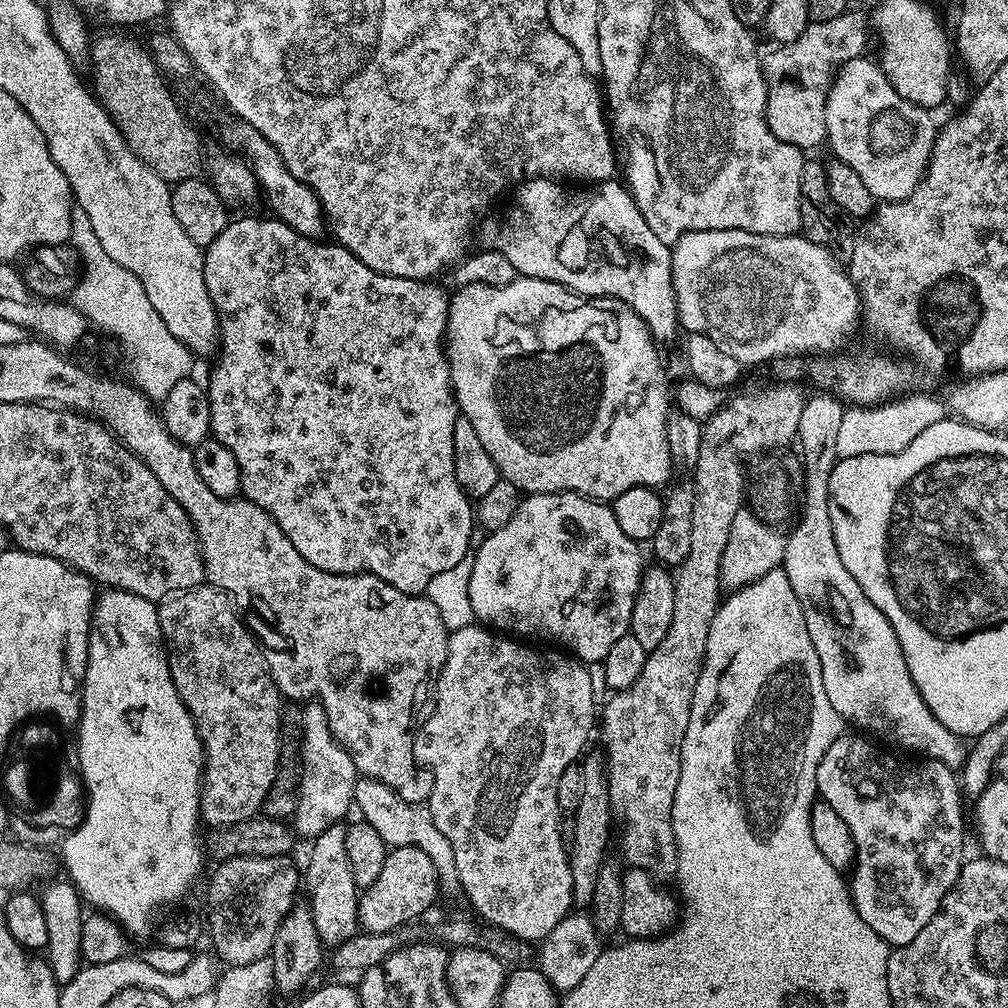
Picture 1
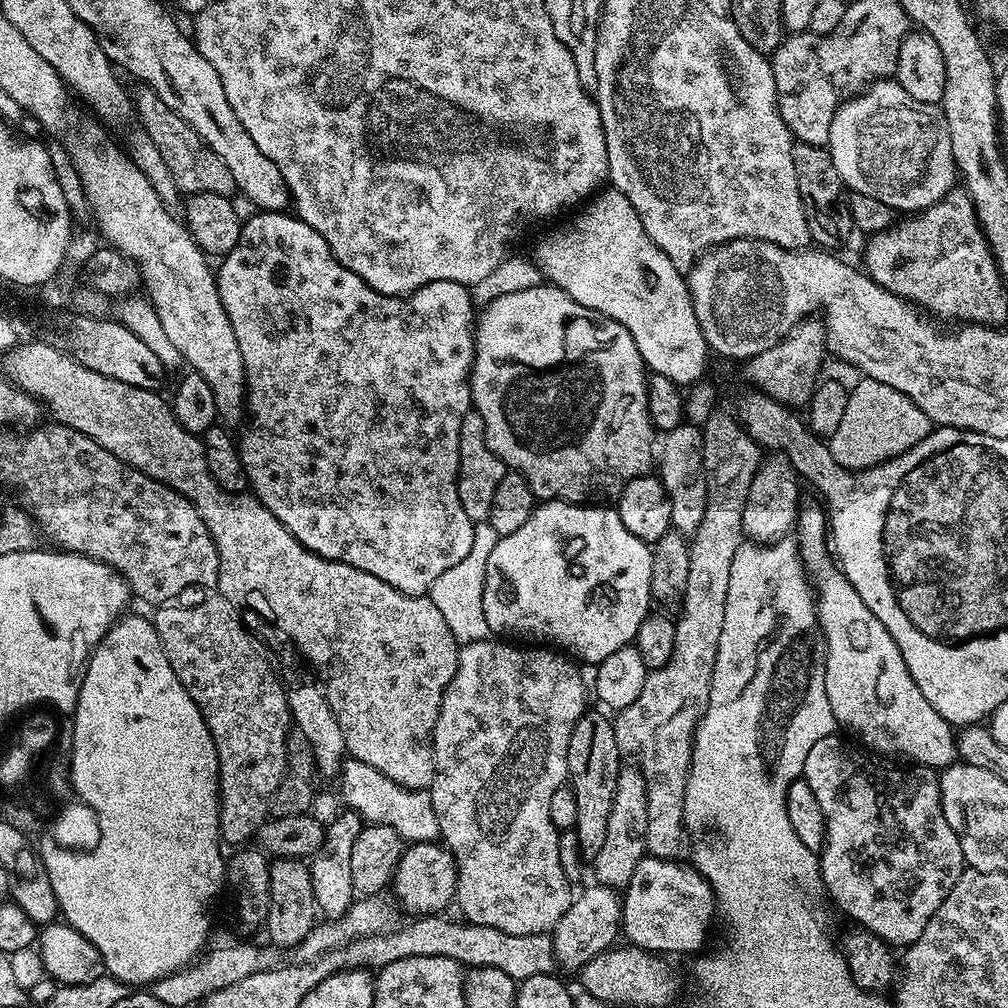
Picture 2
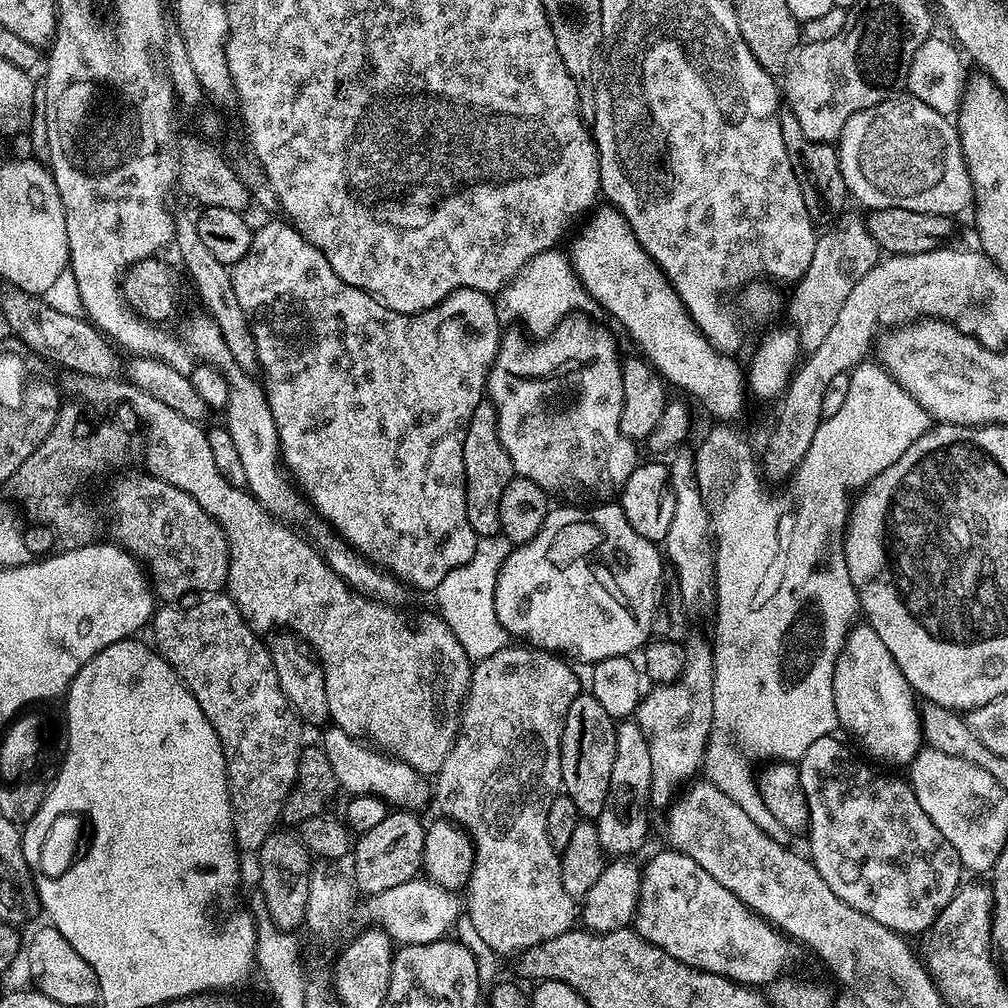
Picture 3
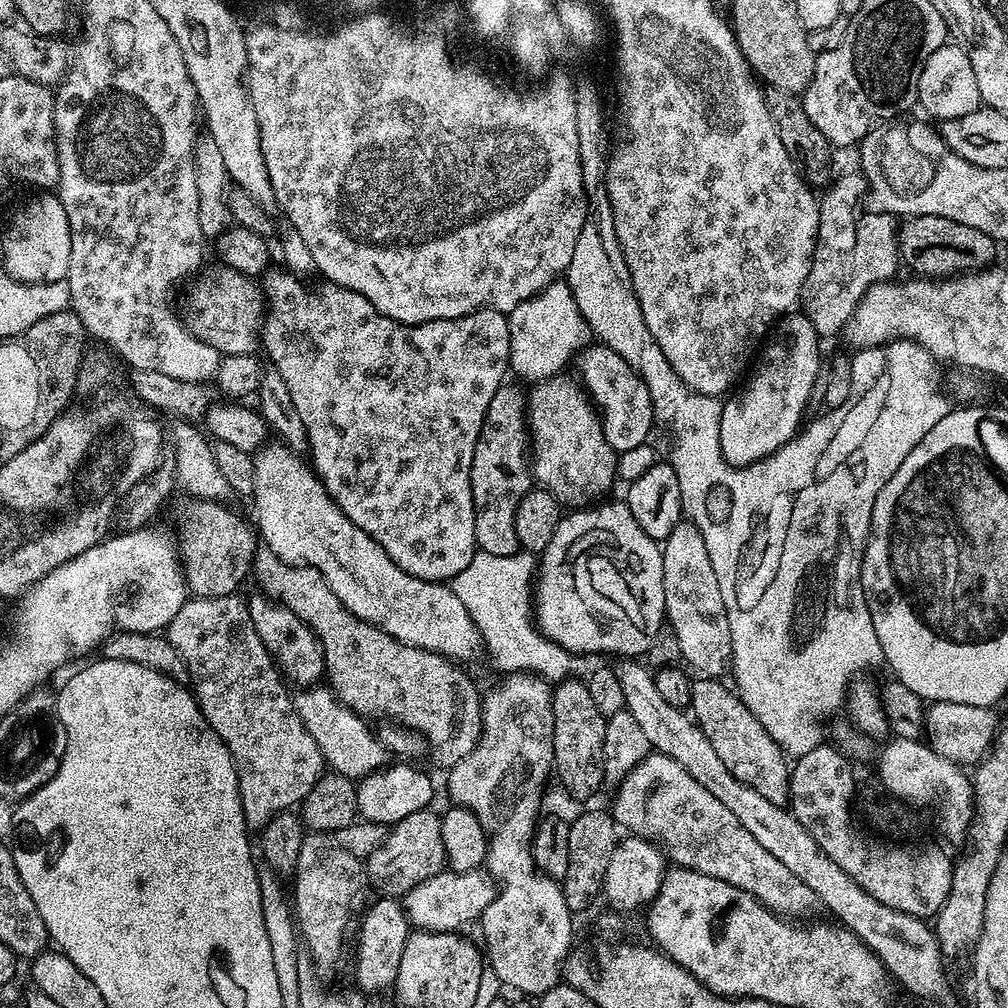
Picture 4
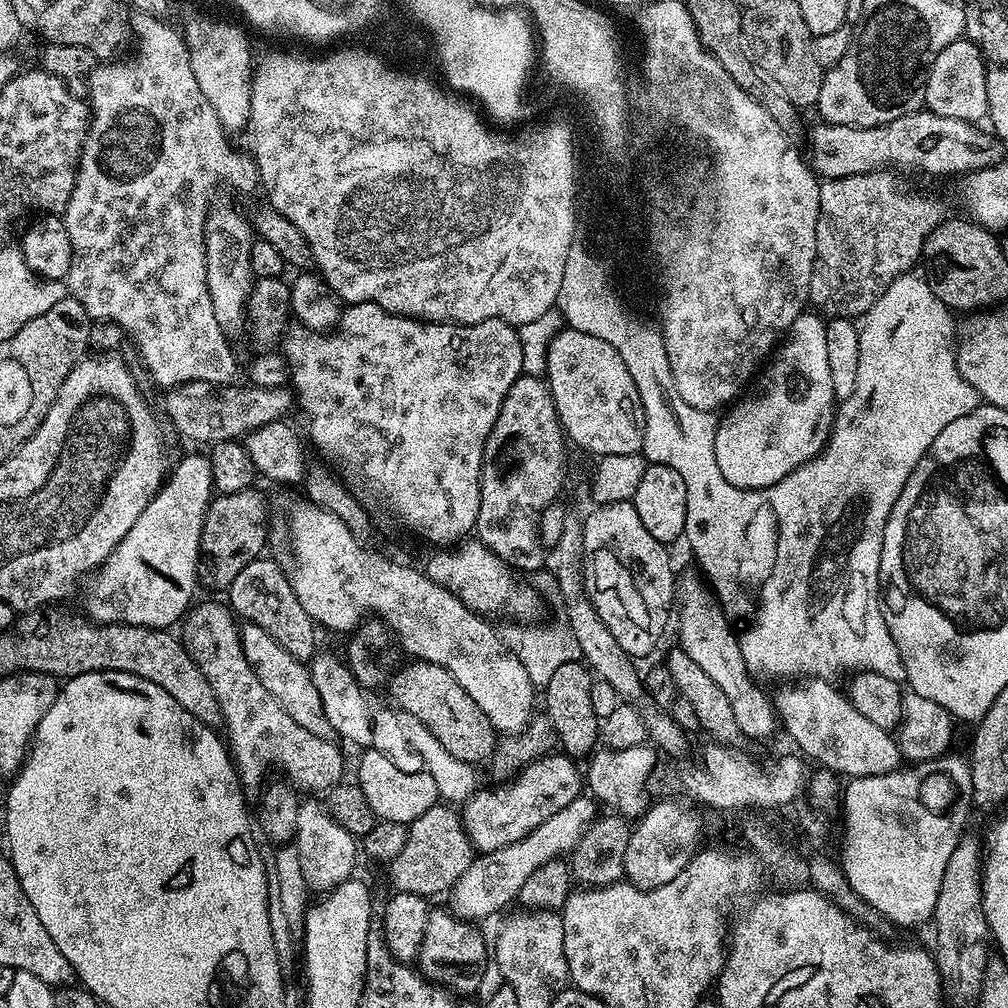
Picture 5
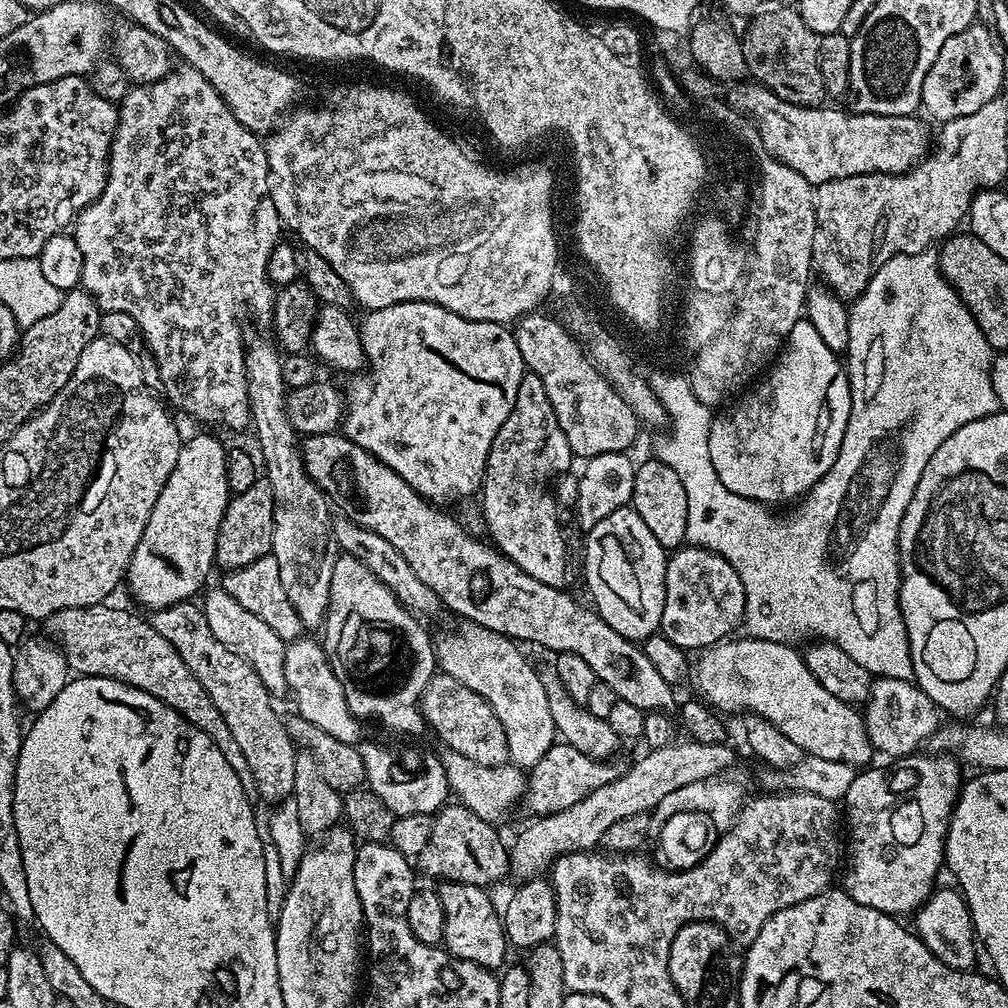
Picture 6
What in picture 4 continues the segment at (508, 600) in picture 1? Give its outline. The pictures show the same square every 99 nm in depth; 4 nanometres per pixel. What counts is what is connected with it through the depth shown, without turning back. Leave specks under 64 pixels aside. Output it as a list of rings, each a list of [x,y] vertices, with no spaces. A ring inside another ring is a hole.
[[[600,502],[595,506],[572,510],[561,515],[558,530],[554,530],[554,538],[550,538],[550,546],[546,546],[546,550],[539,553],[538,556],[538,571],[534,581],[534,619],[540,633],[547,640],[558,642],[558,646],[562,646],[571,652],[577,654],[609,652],[612,656],[618,656],[617,658],[640,658],[647,653],[653,638],[658,634],[666,620],[664,591],[662,590],[662,548],[657,541],[648,537],[646,530],[642,530],[642,526],[638,526],[634,514],[630,514],[627,503],[604,503],[608,502]]]

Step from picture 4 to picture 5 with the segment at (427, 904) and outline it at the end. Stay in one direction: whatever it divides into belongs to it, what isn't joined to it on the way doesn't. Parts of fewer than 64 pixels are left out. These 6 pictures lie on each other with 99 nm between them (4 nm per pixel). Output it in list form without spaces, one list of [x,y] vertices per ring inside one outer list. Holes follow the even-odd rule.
[[[581,794],[574,802],[570,802],[570,806],[558,810],[554,818],[546,818],[546,822],[542,822],[542,826],[535,828],[525,840],[502,846],[502,850],[477,855],[466,874],[462,874],[462,878],[458,878],[450,889],[451,912],[461,920],[481,922],[487,916],[502,911],[511,900],[515,901],[519,897],[526,878],[530,878],[538,866],[571,853],[598,815],[595,803],[597,801],[591,795]]]

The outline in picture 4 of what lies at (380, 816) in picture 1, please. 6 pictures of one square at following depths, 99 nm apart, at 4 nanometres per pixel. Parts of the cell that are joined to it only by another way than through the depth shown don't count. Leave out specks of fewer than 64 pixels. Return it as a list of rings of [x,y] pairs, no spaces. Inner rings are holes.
[[[308,686],[295,693],[294,703],[302,726],[318,742],[322,750],[325,765],[331,771],[349,776],[353,782],[359,782],[371,772],[378,772],[389,763],[390,753],[375,731],[368,729],[369,721],[356,712],[344,707],[336,698],[336,693],[328,686]]]

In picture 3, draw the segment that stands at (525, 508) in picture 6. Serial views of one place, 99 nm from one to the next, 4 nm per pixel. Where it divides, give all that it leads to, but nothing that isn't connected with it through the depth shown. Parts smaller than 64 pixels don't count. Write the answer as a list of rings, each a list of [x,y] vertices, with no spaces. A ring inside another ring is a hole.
[[[481,402],[478,406],[474,406],[470,426],[466,426],[466,442],[462,442],[462,462],[464,463],[464,489],[466,490],[466,518],[470,518],[470,526],[475,530],[477,537],[497,535],[500,530],[498,506],[502,502],[502,490],[506,490],[514,473],[510,454],[506,454],[498,438],[498,414],[491,402]]]

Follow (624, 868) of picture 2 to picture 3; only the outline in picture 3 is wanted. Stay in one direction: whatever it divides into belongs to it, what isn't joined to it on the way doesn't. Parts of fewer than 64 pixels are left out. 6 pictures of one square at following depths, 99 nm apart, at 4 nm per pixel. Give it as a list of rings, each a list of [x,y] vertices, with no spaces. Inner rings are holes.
[[[633,719],[619,721],[616,727],[615,756],[606,805],[594,822],[598,830],[598,840],[609,857],[628,858],[635,855],[634,852],[643,846],[648,830],[643,808],[651,797],[652,780],[653,766],[645,735]]]

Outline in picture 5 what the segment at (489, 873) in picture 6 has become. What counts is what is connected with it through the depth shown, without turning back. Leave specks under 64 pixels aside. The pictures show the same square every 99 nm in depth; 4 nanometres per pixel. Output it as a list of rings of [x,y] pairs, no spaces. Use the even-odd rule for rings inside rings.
[[[438,802],[430,806],[426,814],[414,818],[414,822],[408,825],[408,834],[406,846],[402,846],[398,856],[387,865],[388,872],[392,875],[391,887],[398,892],[409,892],[425,898],[433,898],[432,896],[438,895],[439,892],[447,893],[456,880],[466,874],[474,859],[474,849],[464,829],[464,823],[460,821],[459,811],[447,803]]]

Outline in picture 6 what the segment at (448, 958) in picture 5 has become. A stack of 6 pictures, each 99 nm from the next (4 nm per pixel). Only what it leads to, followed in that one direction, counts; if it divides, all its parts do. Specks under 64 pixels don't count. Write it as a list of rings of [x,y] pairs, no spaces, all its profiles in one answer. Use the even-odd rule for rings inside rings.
[[[444,882],[438,891],[442,898],[444,911],[443,947],[452,956],[466,962],[474,962],[483,968],[500,970],[505,967],[510,945],[504,932],[504,921],[498,911],[498,904],[487,896],[485,889],[478,884],[466,882]]]

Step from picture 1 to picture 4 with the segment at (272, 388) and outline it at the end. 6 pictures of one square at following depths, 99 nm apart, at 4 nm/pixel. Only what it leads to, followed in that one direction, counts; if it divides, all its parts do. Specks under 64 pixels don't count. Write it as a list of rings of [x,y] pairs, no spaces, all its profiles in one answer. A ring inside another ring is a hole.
[[[269,270],[262,277],[262,287],[266,301],[264,330],[262,333],[262,352],[268,355],[269,361],[267,363],[271,367],[276,368],[278,373],[281,374],[283,381],[286,382],[286,389],[290,390],[291,401],[295,409],[298,410],[299,417],[306,428],[309,442],[307,455],[310,457],[312,471],[324,483],[324,489],[328,491],[330,498],[342,510],[342,514],[346,514],[346,518],[350,518],[350,522],[354,522],[354,526],[358,526],[358,530],[366,530],[366,534],[370,534],[370,538],[374,538],[374,542],[378,542],[382,546],[382,550],[386,550],[386,554],[390,554],[392,561],[398,566],[402,566],[402,570],[406,574],[414,574],[414,578],[422,578],[423,580],[450,582],[455,576],[462,574],[462,570],[466,570],[466,566],[470,566],[470,562],[476,557],[478,551],[476,539],[474,538],[474,502],[472,501],[472,491],[470,490],[470,466],[474,462],[474,446],[478,442],[478,434],[482,430],[482,422],[486,418],[486,406],[490,406],[490,398],[494,398],[494,394],[500,389],[501,384],[505,383],[506,377],[510,372],[508,365],[508,359],[510,358],[510,330],[508,329],[507,315],[499,312],[496,308],[486,307],[479,308],[476,312],[471,312],[465,316],[450,318],[449,320],[431,320],[425,324],[399,324],[394,318],[390,318],[378,311],[369,300],[362,298],[362,294],[358,294],[354,290],[346,290],[342,286],[327,282],[320,282],[317,288],[307,288],[304,285],[305,281],[301,277],[287,270],[279,271]]]

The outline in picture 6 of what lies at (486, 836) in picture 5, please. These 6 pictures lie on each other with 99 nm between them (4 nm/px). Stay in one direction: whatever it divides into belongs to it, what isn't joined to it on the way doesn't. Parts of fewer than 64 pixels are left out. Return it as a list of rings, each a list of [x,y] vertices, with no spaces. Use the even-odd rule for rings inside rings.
[[[557,742],[550,746],[550,750],[526,776],[523,807],[528,807],[533,817],[550,816],[558,810],[566,810],[566,806],[574,806],[574,802],[582,802],[598,786],[606,786],[606,782],[614,782],[618,768],[608,760],[595,760],[582,750],[574,750],[574,746]]]

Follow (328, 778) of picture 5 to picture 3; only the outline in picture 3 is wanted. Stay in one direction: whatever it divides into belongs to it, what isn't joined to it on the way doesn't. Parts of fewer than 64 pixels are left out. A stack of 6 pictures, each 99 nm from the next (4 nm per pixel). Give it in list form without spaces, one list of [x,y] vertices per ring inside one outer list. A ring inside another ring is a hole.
[[[208,594],[197,600],[200,601],[197,604],[190,605],[189,608],[176,608],[180,606],[157,607],[150,621],[153,640],[151,640],[151,643],[156,651],[159,652],[160,657],[180,675],[182,682],[190,690],[190,694],[194,694],[198,706],[202,706],[202,714],[206,714],[206,718],[210,718],[210,726],[214,726],[214,730],[222,742],[222,750],[228,767],[228,792],[232,796],[232,825],[234,826],[236,847],[241,853],[252,852],[252,854],[256,854],[259,853],[262,842],[266,842],[268,835],[281,823],[284,814],[284,803],[290,794],[290,790],[296,784],[296,767],[298,766],[298,758],[302,747],[302,741],[300,741],[302,721],[296,715],[296,711],[289,706],[288,699],[282,694],[282,686],[278,682],[278,674],[274,674],[274,662],[270,658],[265,641],[244,621],[243,614],[238,610],[238,606],[232,601],[231,596],[227,594]]]

